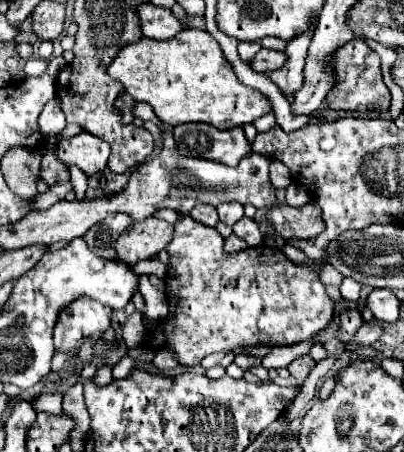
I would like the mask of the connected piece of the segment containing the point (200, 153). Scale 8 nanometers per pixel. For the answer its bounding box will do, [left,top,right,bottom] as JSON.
[174,123,252,165]

